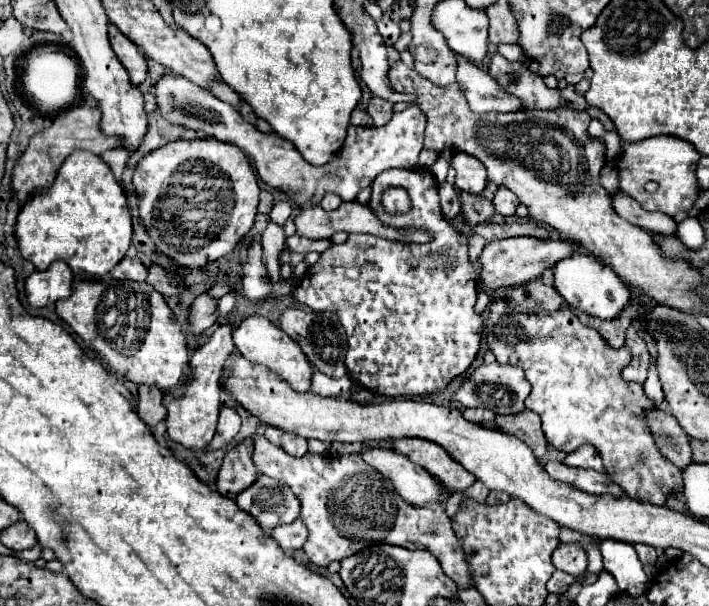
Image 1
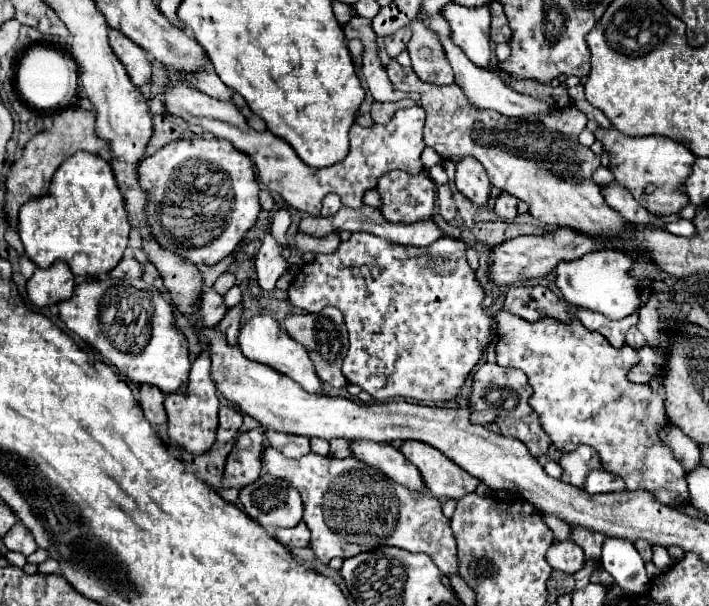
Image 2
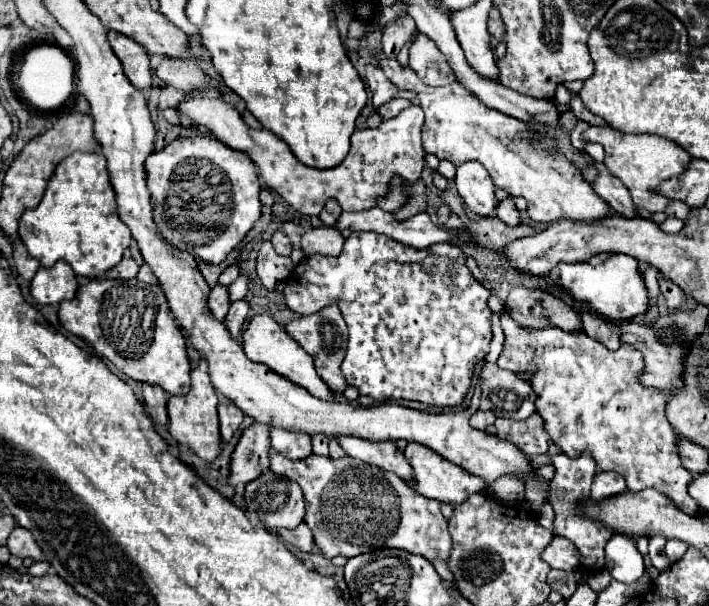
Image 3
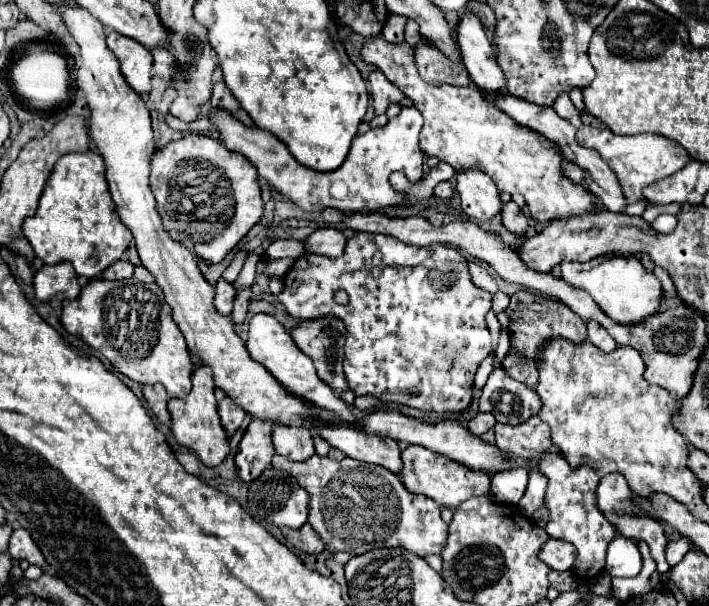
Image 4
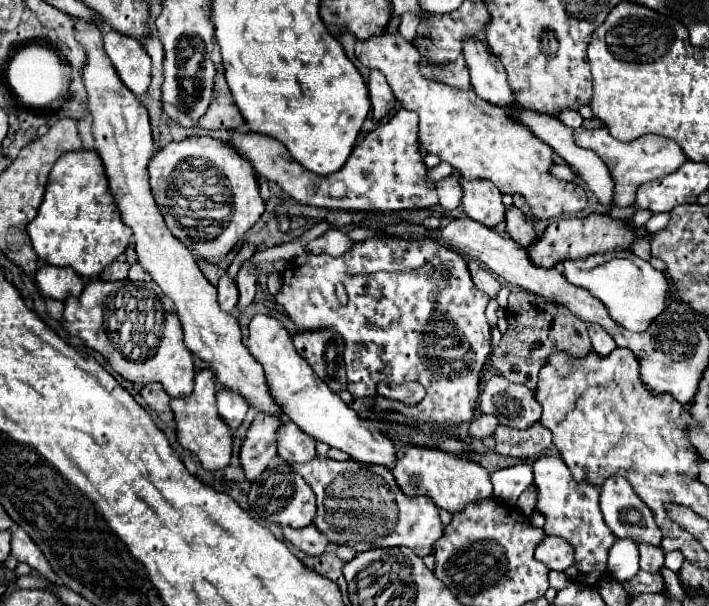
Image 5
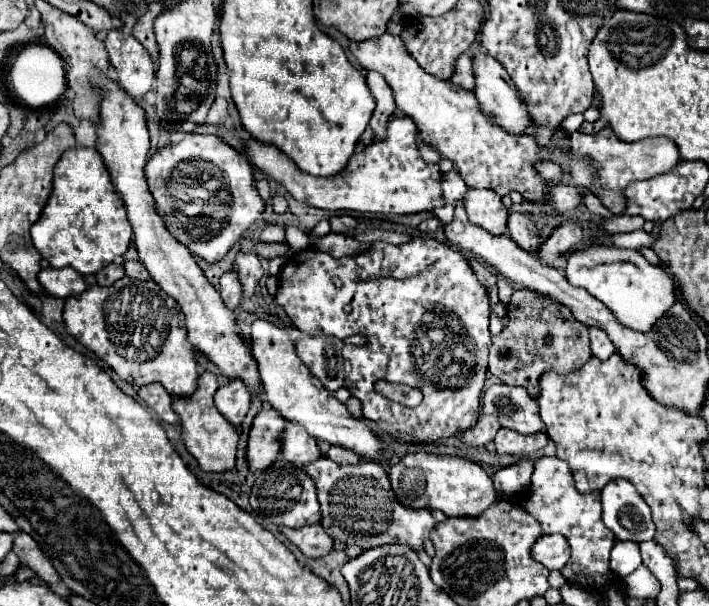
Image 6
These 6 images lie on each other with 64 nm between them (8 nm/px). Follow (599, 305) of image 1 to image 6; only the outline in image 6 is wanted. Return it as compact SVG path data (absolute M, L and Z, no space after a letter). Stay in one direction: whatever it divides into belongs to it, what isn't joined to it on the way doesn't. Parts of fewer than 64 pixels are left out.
M592 246L568 256L566 278L572 286L588 290L604 302L616 320L632 330L648 332L654 322L674 304L674 280L660 266L652 266L640 252L616 246Z

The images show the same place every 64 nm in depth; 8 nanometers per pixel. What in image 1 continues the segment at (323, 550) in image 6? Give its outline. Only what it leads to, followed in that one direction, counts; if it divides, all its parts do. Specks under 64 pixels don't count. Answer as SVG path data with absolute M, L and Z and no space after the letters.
M294 520L292 524L284 524L284 526L278 526L274 528L272 532L272 538L276 538L276 542L282 546L284 552L292 554L294 550L302 548L304 542L306 542L306 536L308 536L308 530L304 528L304 522L302 520Z

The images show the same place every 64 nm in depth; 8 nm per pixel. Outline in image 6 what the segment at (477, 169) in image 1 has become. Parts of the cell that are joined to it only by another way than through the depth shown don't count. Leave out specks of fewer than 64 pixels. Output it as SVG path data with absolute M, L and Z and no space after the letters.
M468 188L464 196L464 208L472 224L482 226L490 234L506 232L508 208L492 188Z

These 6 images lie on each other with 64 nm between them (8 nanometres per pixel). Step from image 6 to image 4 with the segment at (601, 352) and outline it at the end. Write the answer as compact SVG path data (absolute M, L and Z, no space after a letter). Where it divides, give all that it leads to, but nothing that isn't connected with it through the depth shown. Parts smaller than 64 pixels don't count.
M588 320L586 326L588 326L588 340L590 340L592 344L596 344L598 348L602 348L604 352L614 352L614 350L618 348L616 340L606 332L604 326L600 326L600 324L594 322L594 320Z

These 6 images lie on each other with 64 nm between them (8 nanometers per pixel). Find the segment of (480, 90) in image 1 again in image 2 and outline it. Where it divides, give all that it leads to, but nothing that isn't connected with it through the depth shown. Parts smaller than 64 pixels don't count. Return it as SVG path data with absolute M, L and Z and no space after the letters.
M432 16L428 18L428 26L432 30L438 32L442 44L444 44L444 50L448 52L448 60L454 68L454 76L456 76L456 84L464 90L464 94L468 96L470 104L478 110L496 110L496 112L502 112L504 116L532 116L532 114L548 114L550 108L544 108L544 104L536 104L536 100L528 100L528 96L522 96L518 92L514 92L512 88L508 88L502 78L494 72L494 70L484 70L484 68L478 68L474 66L466 56L464 52L460 52L460 48L456 48L452 44L452 40L448 40L448 24L444 24L444 20L440 20L440 16Z

